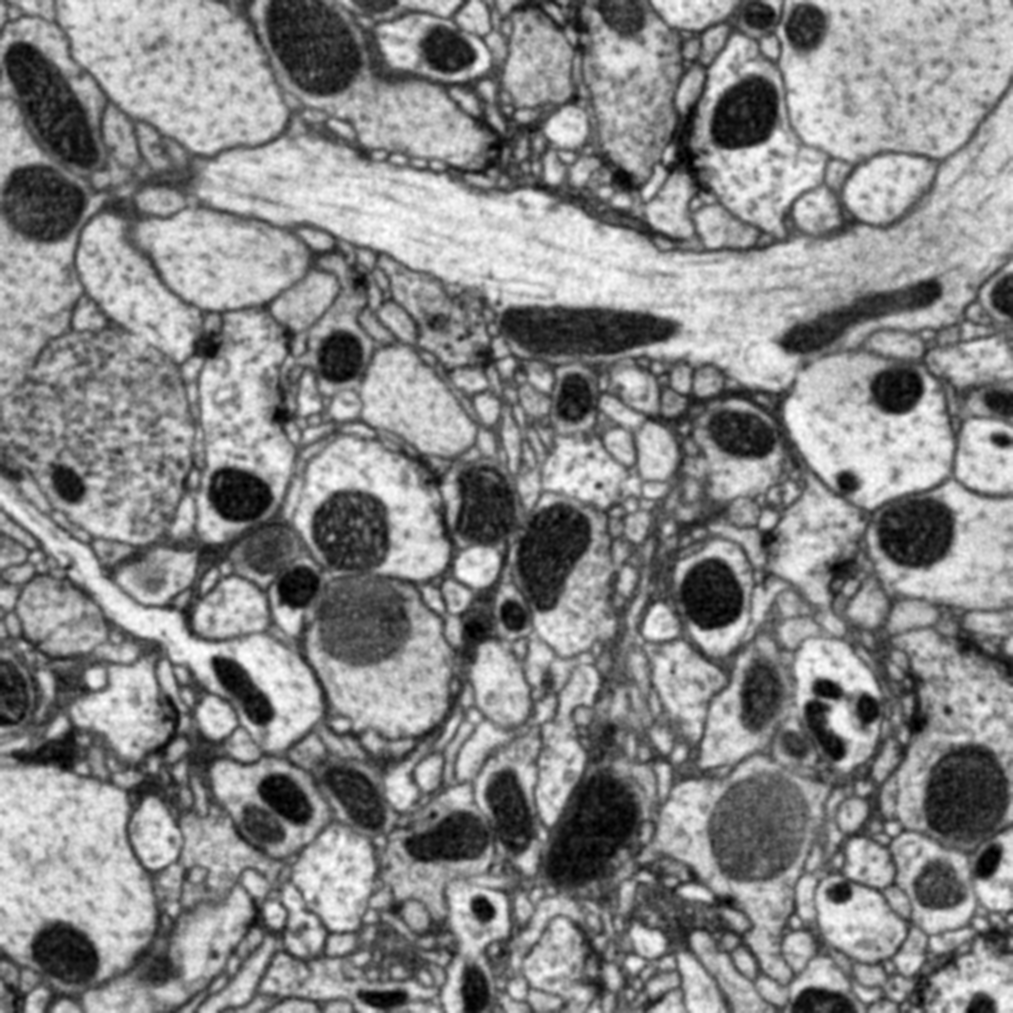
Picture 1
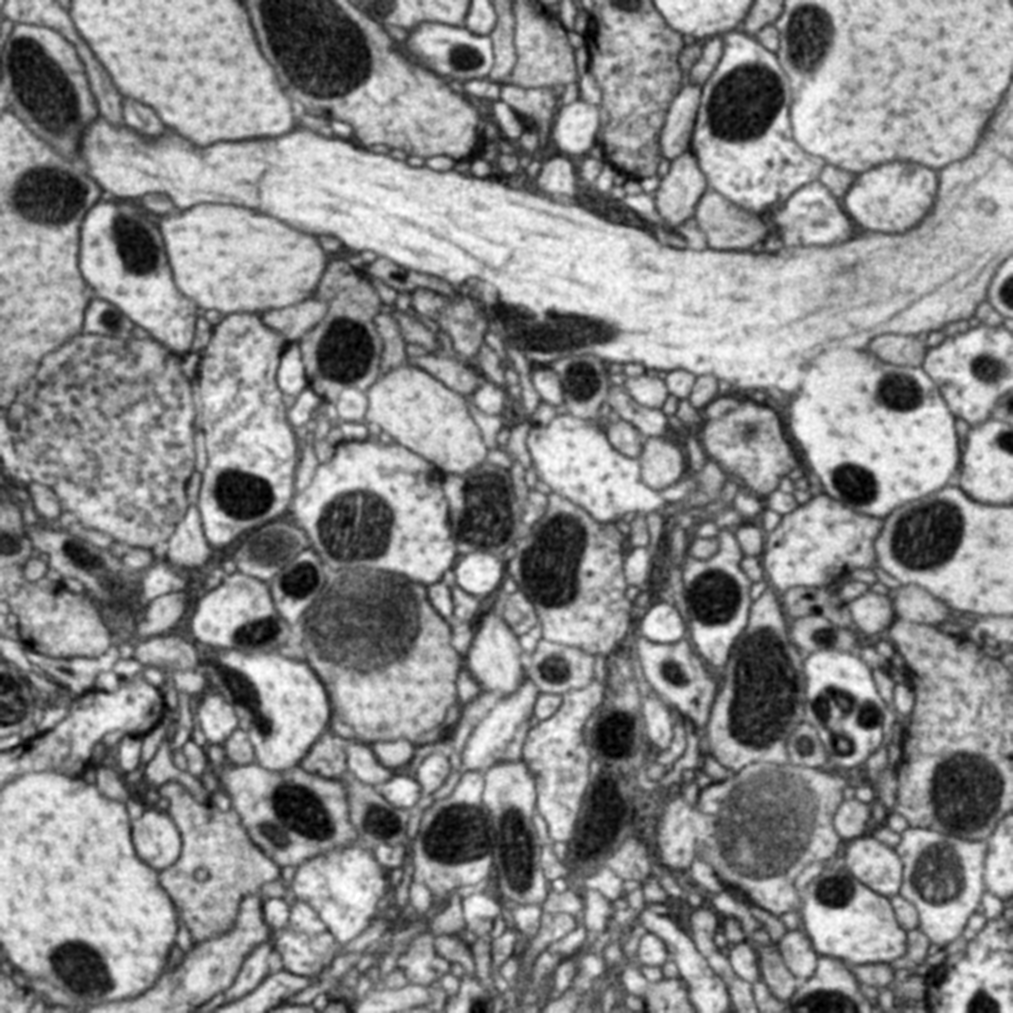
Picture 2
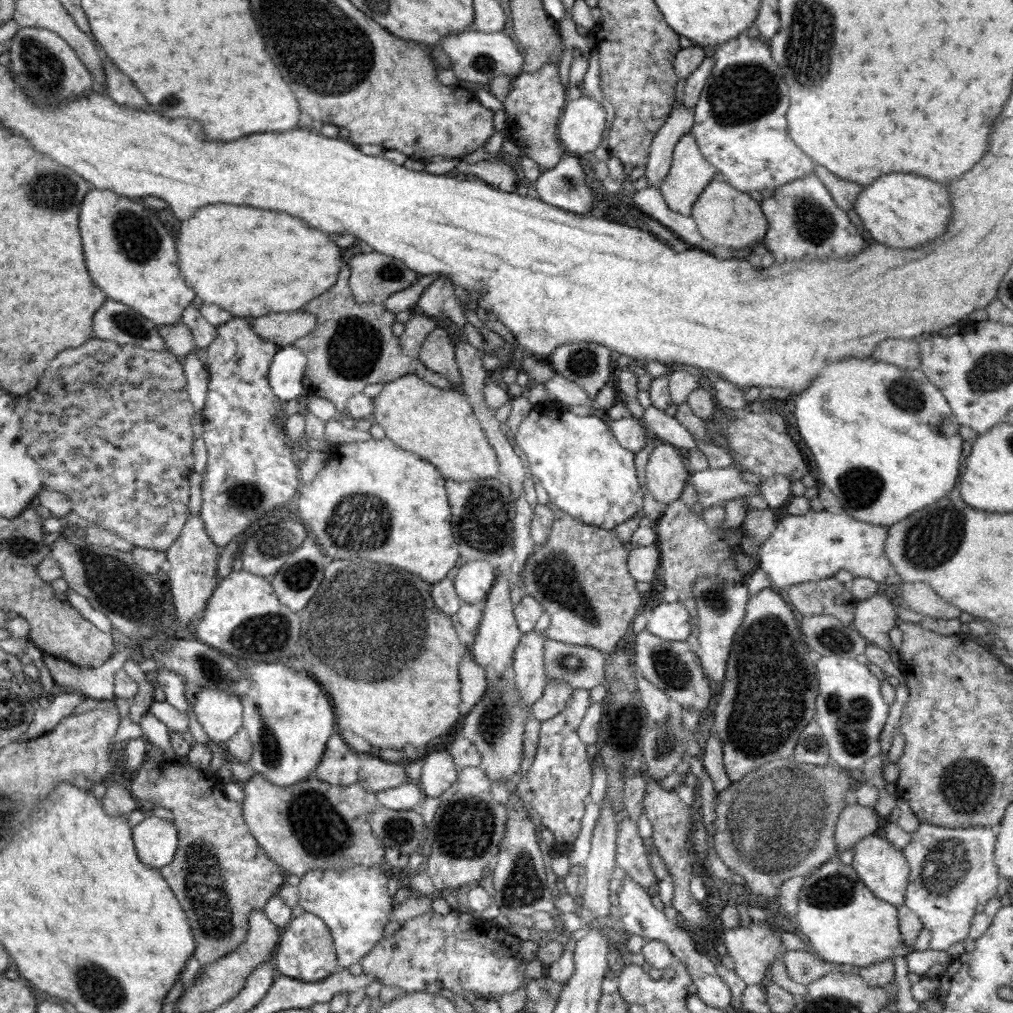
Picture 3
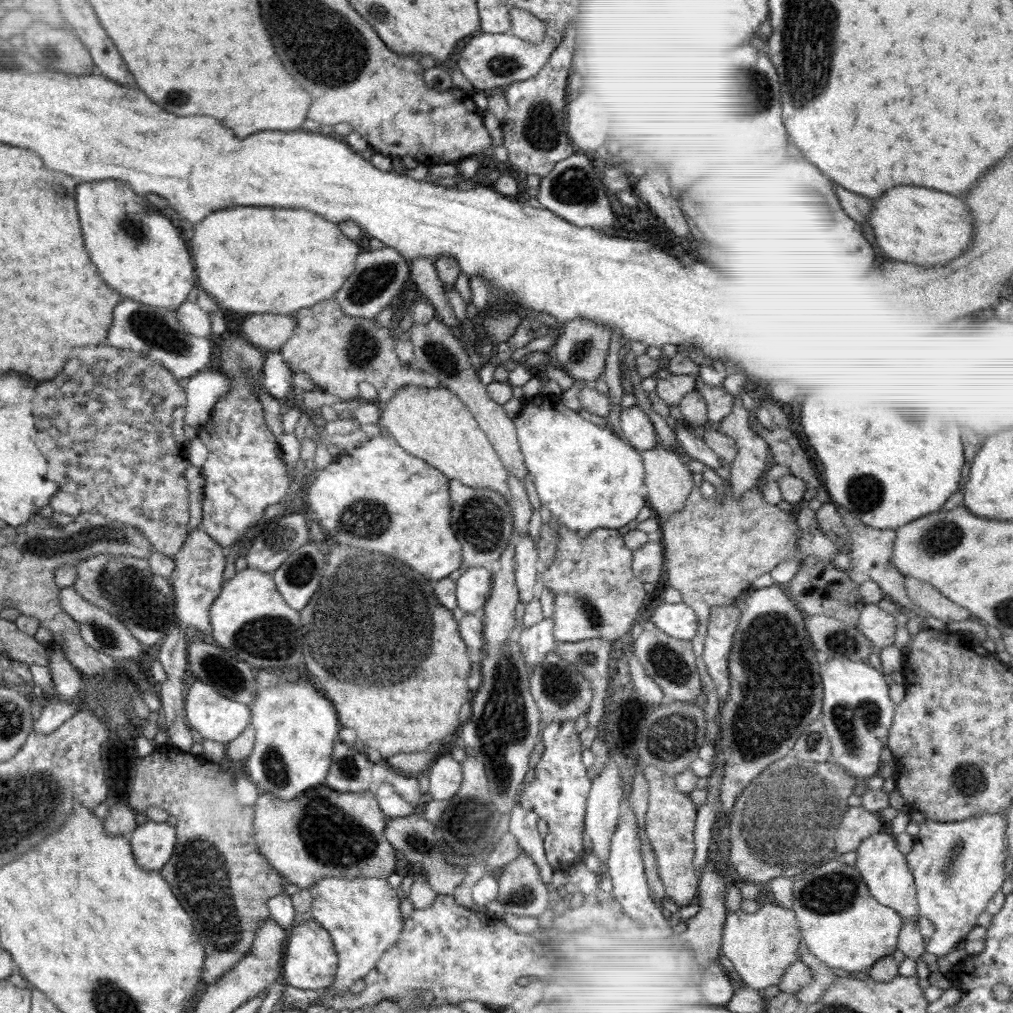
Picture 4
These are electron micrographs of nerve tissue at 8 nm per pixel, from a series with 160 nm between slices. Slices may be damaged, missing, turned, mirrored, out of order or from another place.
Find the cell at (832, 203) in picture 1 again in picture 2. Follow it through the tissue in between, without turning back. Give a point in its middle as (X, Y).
(812, 217)

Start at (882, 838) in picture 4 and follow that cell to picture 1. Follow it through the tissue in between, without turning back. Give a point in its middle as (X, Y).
(866, 862)

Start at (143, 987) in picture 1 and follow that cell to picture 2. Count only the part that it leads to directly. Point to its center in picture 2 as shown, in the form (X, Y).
(212, 966)

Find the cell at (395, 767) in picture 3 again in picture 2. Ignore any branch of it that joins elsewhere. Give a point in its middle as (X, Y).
(362, 763)

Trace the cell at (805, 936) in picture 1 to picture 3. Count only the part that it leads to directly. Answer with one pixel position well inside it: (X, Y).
(804, 969)

